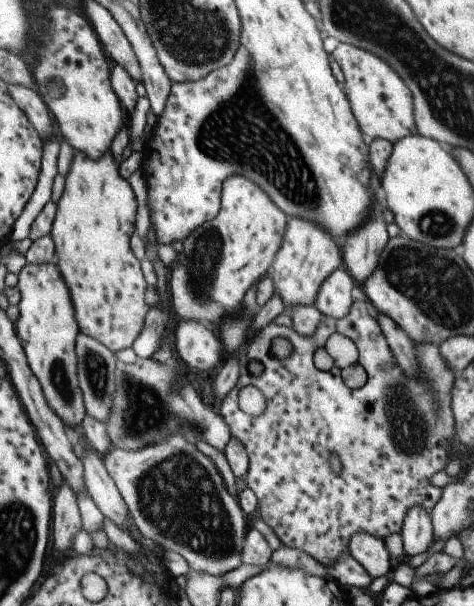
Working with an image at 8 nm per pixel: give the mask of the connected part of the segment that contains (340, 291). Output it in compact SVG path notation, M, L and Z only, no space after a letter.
M337 268L325 278L318 289L313 307L331 319L341 319L347 315L351 305L350 292L354 282L344 269Z

